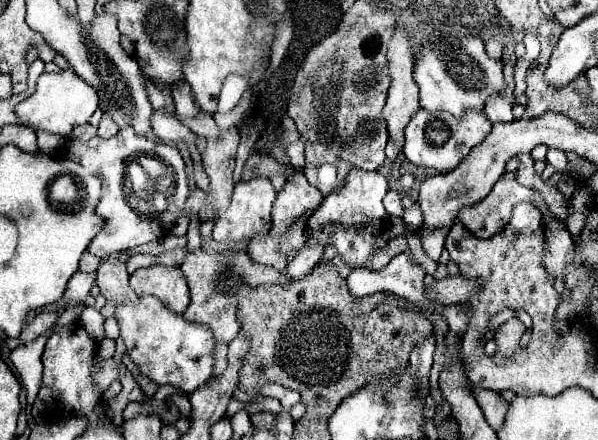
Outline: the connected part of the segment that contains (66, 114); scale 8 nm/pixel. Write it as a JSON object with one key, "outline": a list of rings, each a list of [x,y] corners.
{"outline":[[[72,69],[62,73],[42,73],[36,81],[36,91],[16,105],[16,115],[22,119],[24,125],[32,127],[34,131],[56,133],[68,137],[76,125],[88,123],[92,113],[98,107],[98,93],[86,81],[82,81]]]}

